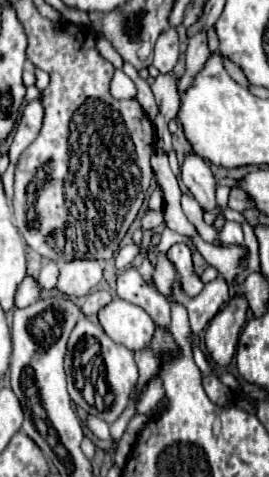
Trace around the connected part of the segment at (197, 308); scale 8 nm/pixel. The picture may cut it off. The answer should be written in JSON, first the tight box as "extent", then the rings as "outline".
{"extent":[173,276,229,334],"outline":[[[217,276],[215,280],[211,280],[211,282],[205,284],[205,288],[201,290],[199,296],[189,298],[181,290],[179,282],[175,282],[173,300],[177,300],[177,302],[181,302],[181,304],[187,306],[191,330],[195,334],[199,334],[209,324],[209,320],[223,308],[223,304],[229,302],[229,286],[227,286],[227,282],[225,282],[223,276]]]}

